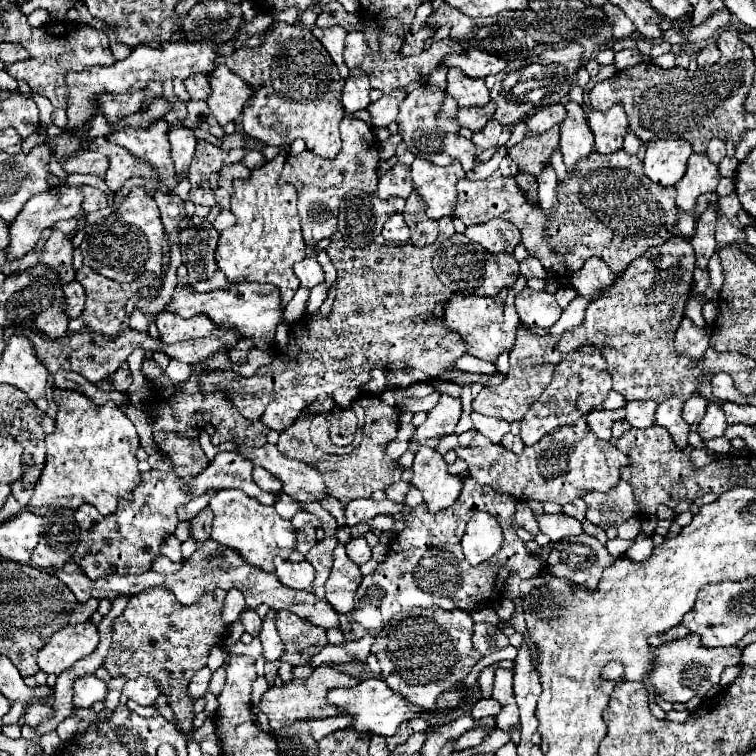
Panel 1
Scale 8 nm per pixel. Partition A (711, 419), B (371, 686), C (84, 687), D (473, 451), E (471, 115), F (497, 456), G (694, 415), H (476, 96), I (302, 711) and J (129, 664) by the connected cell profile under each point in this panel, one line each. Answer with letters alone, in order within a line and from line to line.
A
B
C
D F
E
G
H
I
J

